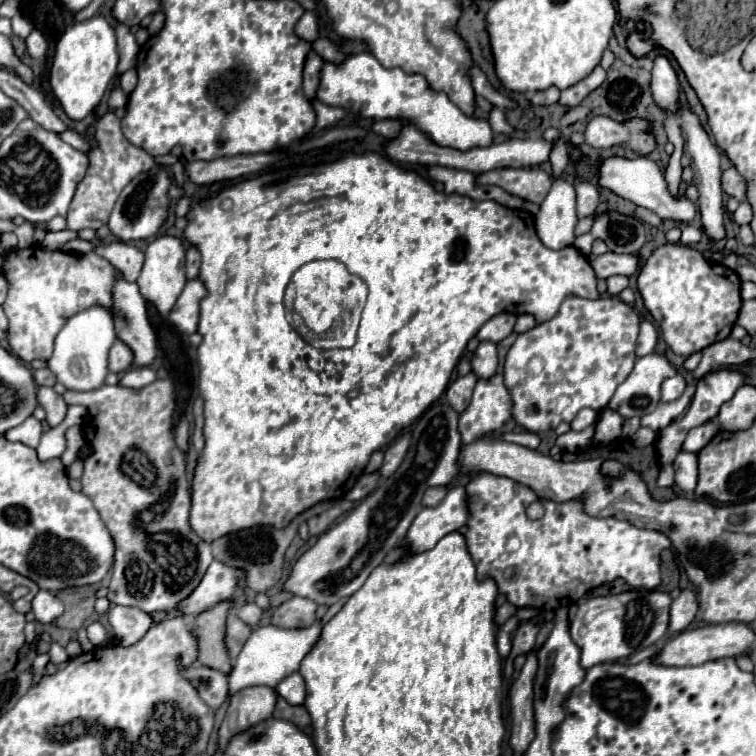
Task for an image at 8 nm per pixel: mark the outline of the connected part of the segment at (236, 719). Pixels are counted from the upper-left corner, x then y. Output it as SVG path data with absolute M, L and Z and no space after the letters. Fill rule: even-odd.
M251 686L235 696L231 696L223 724L217 732L219 736L219 750L225 752L229 740L237 736L237 732L245 732L253 724L271 718L275 708L275 690L269 686Z

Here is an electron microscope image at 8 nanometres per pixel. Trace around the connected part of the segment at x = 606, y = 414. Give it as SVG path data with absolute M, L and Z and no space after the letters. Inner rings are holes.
M605 408L595 424L595 442L605 446L617 440L621 436L621 426L623 426L623 418L617 416L617 412L613 412L611 408Z

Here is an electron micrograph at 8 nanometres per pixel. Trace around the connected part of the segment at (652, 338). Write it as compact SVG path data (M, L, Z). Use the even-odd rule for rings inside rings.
M643 320L643 322L641 322L639 340L637 340L637 352L635 352L635 354L637 354L639 358L641 358L641 356L647 356L647 354L653 352L655 344L657 344L657 330L655 330L655 326L653 326L651 322Z

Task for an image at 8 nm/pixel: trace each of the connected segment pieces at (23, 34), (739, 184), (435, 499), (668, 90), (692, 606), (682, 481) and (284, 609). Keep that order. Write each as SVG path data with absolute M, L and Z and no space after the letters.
M15 14L11 18L11 24L13 24L13 34L19 36L19 38L27 38L29 32L33 30L33 24L25 16L21 16L21 14Z
M729 168L723 172L723 178L721 178L721 184L723 184L723 190L737 198L739 202L745 202L745 188L747 188L747 180L745 176L741 176L737 172L737 168Z
M437 486L437 488L429 488L423 496L423 506L437 506L447 494L447 488L443 486Z
M665 56L655 58L655 66L651 72L651 94L661 110L677 108L677 96L681 94L681 84L673 66Z
M683 590L673 602L669 610L669 632L677 634L685 630L697 614L697 596L693 590Z
M681 450L673 460L673 468L675 468L675 484L683 492L693 492L697 484L697 454Z
M293 596L273 612L273 624L279 628L307 628L315 622L317 602Z

